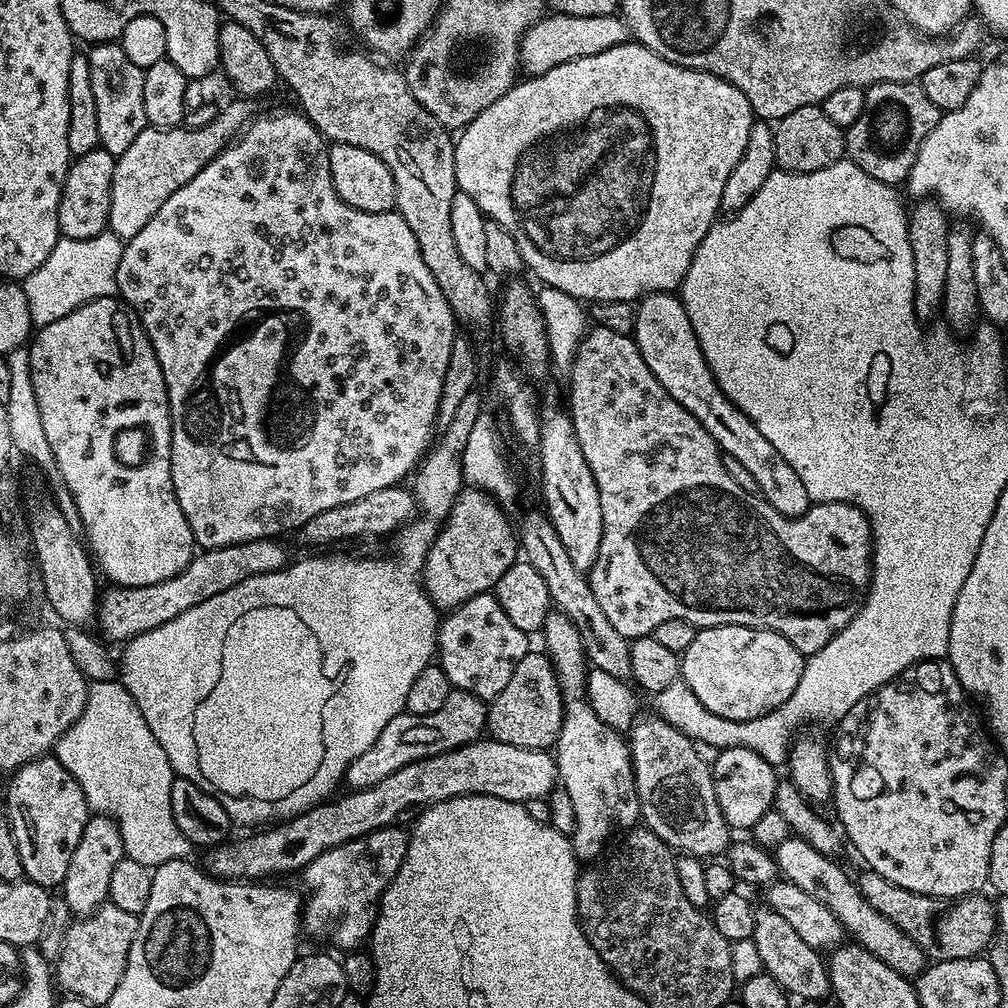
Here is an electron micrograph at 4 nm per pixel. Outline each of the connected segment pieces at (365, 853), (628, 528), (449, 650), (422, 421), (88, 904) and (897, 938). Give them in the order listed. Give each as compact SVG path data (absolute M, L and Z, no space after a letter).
M393 826L380 828L377 832L371 832L365 836L359 836L357 840L351 840L341 844L339 848L331 848L322 853L314 862L310 862L302 870L304 884L308 887L306 892L306 907L302 912L302 928L305 933L312 936L320 936L324 927L329 924L332 927L332 940L343 950L356 950L361 947L372 935L372 927L376 921L374 909L379 905L380 896L388 889L390 882L398 874L402 862L406 858L408 849L408 832L403 827Z
M589 327L578 346L575 358L572 359L571 372L567 407L574 422L574 430L578 434L578 446L582 446L582 454L586 454L586 462L590 462L594 482L598 482L604 523L602 546L598 548L598 558L592 571L587 573L587 578L594 590L594 598L598 598L598 606L602 606L606 619L614 625L618 634L622 634L630 642L643 636L651 636L653 630L662 626L662 622L670 622L670 618L682 618L696 625L697 629L727 624L750 626L780 632L799 650L801 656L807 658L822 650L822 646L826 646L856 617L868 594L868 585L872 583L872 527L864 517L864 511L852 504L813 503L804 516L784 516L759 495L742 490L742 486L738 486L738 482L734 482L734 478L726 474L720 447L714 442L706 426L702 426L702 422L698 422L698 418L694 418L690 410L674 402L662 382L658 382L658 378L650 374L650 366L646 366L646 358L642 358L632 336L614 334L614 330L605 328Z
M483 592L458 607L451 609L448 616L438 624L438 663L453 689L474 694L480 700L491 702L495 696L502 694L514 666L530 650L529 633L518 630L502 606L498 606L492 592Z
M299 110L293 112L272 112L269 116L257 115L245 127L242 135L235 142L228 145L224 151L219 152L207 166L198 170L186 186L174 190L162 206L158 206L158 214L134 234L124 245L122 262L118 262L118 286L116 287L119 299L123 300L140 320L144 332L148 335L150 346L158 358L158 366L162 366L162 378L166 382L168 391L168 405L170 406L170 418L172 419L172 481L174 482L174 494L178 506L182 506L182 514L186 514L186 522L190 522L192 539L201 549L225 548L231 544L241 544L251 540L267 540L269 538L283 537L283 532L292 532L303 529L314 514L322 514L322 510L334 510L334 506L342 506L356 501L357 498L366 498L366 494L374 494L374 490L386 490L386 486L394 486L409 479L410 473L419 465L422 457L428 452L433 443L432 428L437 427L439 399L442 397L443 379L446 376L446 368L450 361L451 344L458 335L458 321L452 315L450 306L438 290L438 282L434 282L434 274L430 274L426 262L422 262L422 250L418 250L418 241L410 231L410 226L400 216L399 212L367 212L366 210L354 210L334 190L334 182L330 178L330 158L328 157L329 141L308 121L307 116Z
M91 815L78 846L74 848L74 855L70 858L66 878L60 887L62 893L64 892L67 906L74 912L73 915L88 915L93 909L107 901L111 872L124 857L121 832L117 824L111 817Z
M789 838L781 844L775 845L774 855L779 875L783 879L789 880L794 886L799 886L801 890L806 890L806 894L811 894L822 902L822 906L829 908L834 916L842 922L844 931L855 943L859 944L874 958L886 962L890 970L898 970L898 974L909 978L915 978L924 971L926 967L926 957L924 951L890 918L882 918L866 898L862 898L860 885L855 879L852 880L839 868L837 862L831 856L824 856L814 846L810 846L806 841L799 838Z

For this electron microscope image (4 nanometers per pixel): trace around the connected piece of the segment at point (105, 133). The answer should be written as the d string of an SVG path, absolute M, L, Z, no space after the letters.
M119 42L91 45L86 55L90 62L90 87L94 90L94 102L98 105L100 147L118 158L126 154L134 138L138 138L138 134L149 127L146 105L142 99L144 69L134 66L134 62L126 58L126 50L122 50Z

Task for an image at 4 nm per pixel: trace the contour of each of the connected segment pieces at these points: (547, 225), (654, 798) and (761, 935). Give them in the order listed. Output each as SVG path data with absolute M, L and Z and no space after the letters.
M629 42L619 44L602 54L590 54L590 58L574 58L546 70L540 76L528 76L512 85L510 91L502 94L498 102L490 102L478 118L474 118L455 137L454 174L459 191L470 194L487 219L498 222L518 242L527 271L533 272L541 285L557 288L581 302L602 300L639 301L652 292L675 293L690 270L690 262L706 234L721 215L722 189L730 170L738 166L742 150L750 138L754 123L752 107L730 82L709 72L696 72L693 68L683 68L650 50L646 46Z
M651 715L645 720L637 719L630 729L632 768L636 771L643 823L677 853L723 857L730 847L730 829L718 806L709 761L700 757L701 749L689 736L670 726L660 715Z
M767 906L757 907L751 939L754 946L758 946L763 971L772 976L774 982L778 982L778 986L782 986L797 1001L824 1000L832 996L832 983L828 977L825 957L817 949L806 946L806 941L799 936L798 930L794 930L794 926L790 926L790 922L782 918L782 914Z

